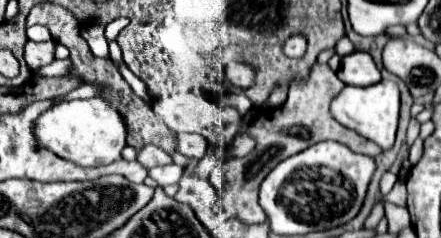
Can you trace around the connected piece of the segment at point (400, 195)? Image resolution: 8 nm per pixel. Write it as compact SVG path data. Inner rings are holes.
M398 181L398 183L394 185L394 189L392 189L382 201L384 201L384 203L390 201L390 203L396 203L396 205L404 205L404 203L406 203L406 185L404 185L404 181Z

